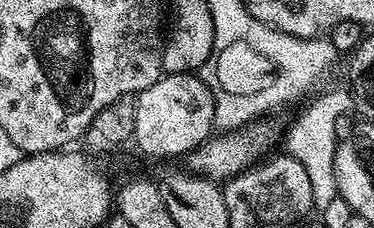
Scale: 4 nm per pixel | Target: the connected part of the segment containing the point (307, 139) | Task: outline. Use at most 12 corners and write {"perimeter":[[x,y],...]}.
{"perimeter":[[348,88],[317,97],[283,133],[311,182],[314,210],[338,197],[337,124]]}

